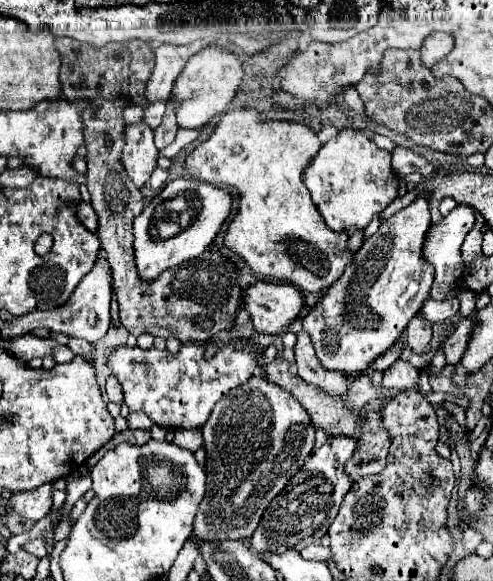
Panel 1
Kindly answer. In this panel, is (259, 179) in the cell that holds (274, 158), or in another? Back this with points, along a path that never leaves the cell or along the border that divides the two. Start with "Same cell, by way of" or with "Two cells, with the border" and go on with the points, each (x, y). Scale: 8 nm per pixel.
Same cell, by way of (264, 180)

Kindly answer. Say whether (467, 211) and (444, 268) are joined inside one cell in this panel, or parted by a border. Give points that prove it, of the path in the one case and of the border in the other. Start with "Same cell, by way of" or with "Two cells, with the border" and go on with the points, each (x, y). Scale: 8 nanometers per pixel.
Same cell, by way of (443, 252)

